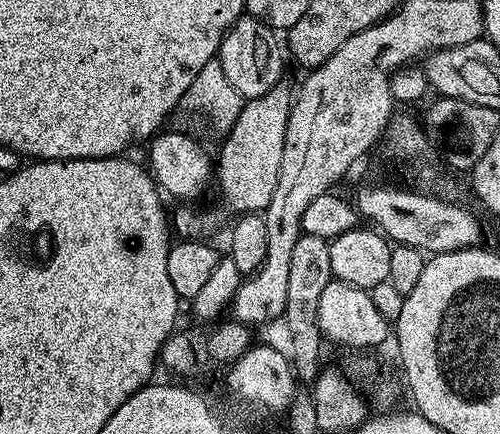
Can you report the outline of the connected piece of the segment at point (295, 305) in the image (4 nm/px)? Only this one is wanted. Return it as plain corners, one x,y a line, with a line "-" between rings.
300,234
296,248
292,252
292,262
289,268
289,288
286,297
286,309
283,323
287,325
291,337
289,358
296,380
305,387
312,386
323,367
321,345
323,338
317,325
317,302
321,292
329,281
334,278
329,258
329,241
312,235

